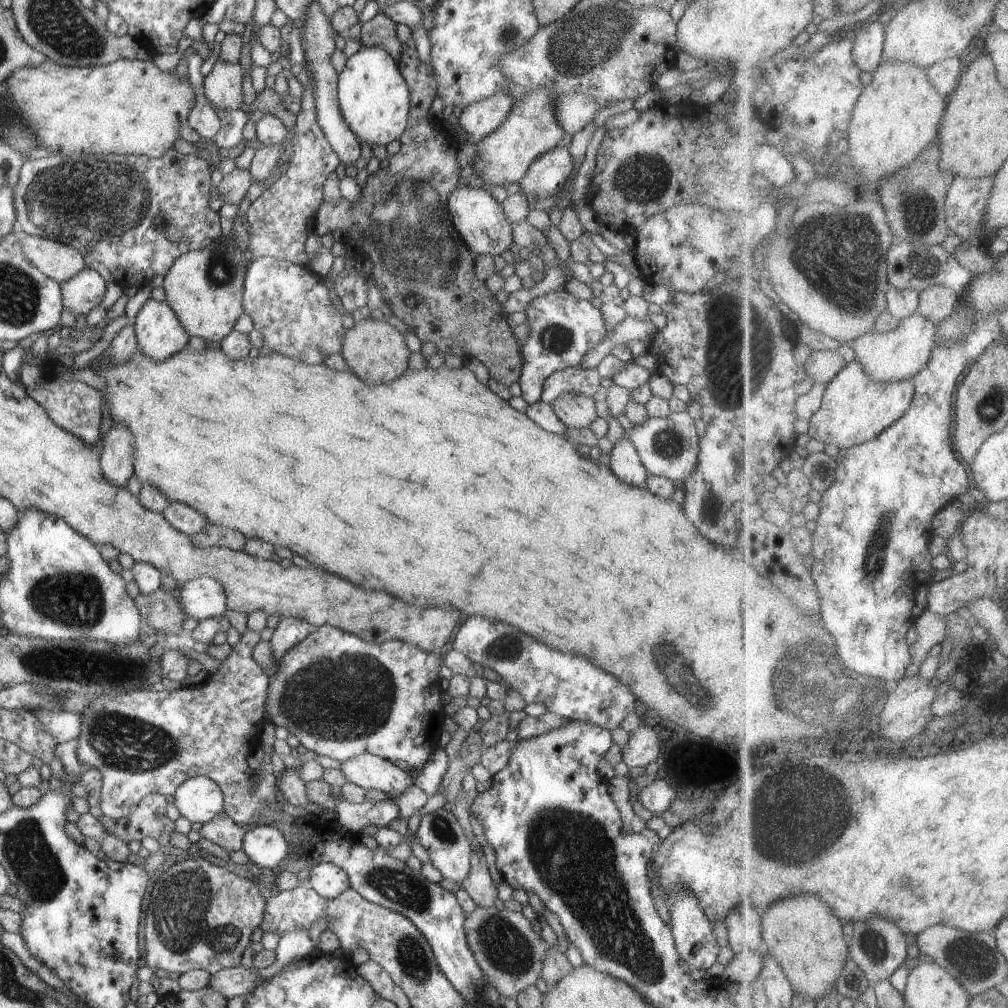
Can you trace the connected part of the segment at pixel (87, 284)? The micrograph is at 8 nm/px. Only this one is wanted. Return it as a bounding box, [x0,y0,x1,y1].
[60,268,107,317]

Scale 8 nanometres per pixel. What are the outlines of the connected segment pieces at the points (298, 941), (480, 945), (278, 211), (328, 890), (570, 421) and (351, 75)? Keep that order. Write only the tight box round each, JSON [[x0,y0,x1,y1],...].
[[252,928,316,979],[464,905,548,1000],[245,61,340,267],[306,863,350,899],[551,391,597,428],[337,47,410,147]]

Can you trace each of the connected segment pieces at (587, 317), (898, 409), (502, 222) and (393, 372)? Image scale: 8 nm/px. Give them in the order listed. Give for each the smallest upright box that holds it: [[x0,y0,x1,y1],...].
[[517,290,607,405],[809,360,916,449],[449,185,513,255],[341,318,412,384]]

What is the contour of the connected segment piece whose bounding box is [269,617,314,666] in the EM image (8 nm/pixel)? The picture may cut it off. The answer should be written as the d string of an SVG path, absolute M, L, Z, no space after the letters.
M294 617L280 620L269 641L277 666L283 656L296 644L301 643L313 629L311 624Z

